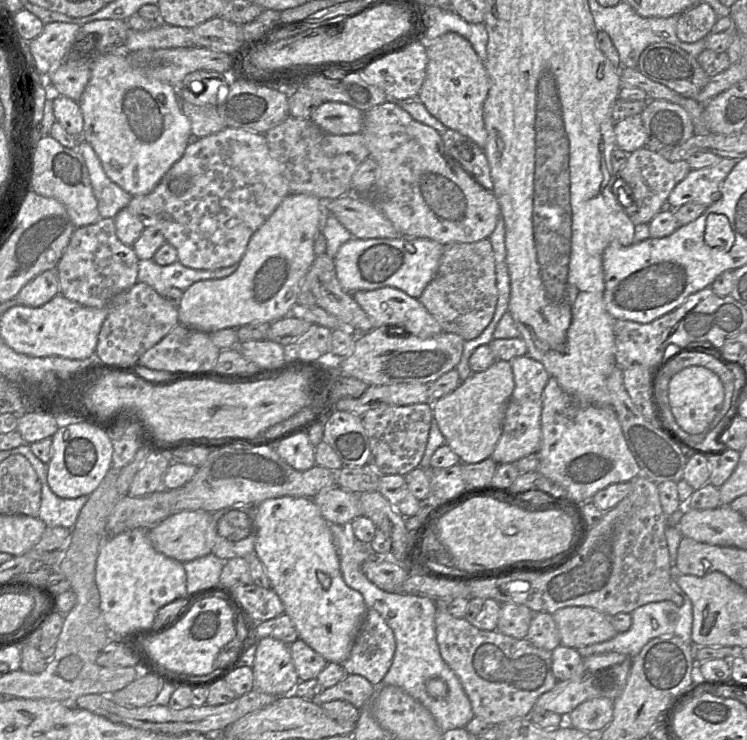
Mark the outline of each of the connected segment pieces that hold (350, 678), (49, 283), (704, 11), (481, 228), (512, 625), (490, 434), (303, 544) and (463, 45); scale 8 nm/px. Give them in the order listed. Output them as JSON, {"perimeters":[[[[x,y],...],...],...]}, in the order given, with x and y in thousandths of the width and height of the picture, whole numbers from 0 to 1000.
{"perimeters":[[[[466,911],[454,923],[436,930],[416,946],[426,951],[446,946],[463,946],[477,957],[485,958],[497,947],[503,934],[505,928],[489,915],[479,911]]],[[[66,364],[33,384],[20,401],[25,411],[52,415],[79,397],[79,378],[75,364]]],[[[938,1],[909,20],[906,50],[913,57],[933,57],[952,45],[960,24],[950,7]]],[[[519,135],[487,151],[483,181],[494,212],[505,220],[499,272],[537,318],[577,323],[593,331],[633,328],[655,322],[671,292],[668,273],[660,259],[641,250],[598,207],[590,181],[582,174],[554,162],[533,138]]],[[[675,815],[669,823],[665,853],[691,864],[701,864],[715,830],[703,818]]],[[[665,485],[653,499],[632,504],[608,528],[580,543],[578,562],[584,568],[597,600],[616,619],[616,626],[633,627],[657,618],[672,585],[679,547],[688,522],[683,489]]],[[[394,670],[361,673],[345,680],[343,705],[345,724],[340,746],[352,761],[363,795],[379,814],[382,830],[394,842],[400,864],[439,895],[458,897],[469,885],[493,820],[483,801],[467,793],[459,782],[442,707],[431,697],[418,673]]],[[[600,43],[569,55],[569,62],[570,104],[558,134],[598,174],[609,176],[629,186],[647,201],[652,188],[647,143],[656,119],[648,84],[643,81],[631,58],[609,43]]]]}

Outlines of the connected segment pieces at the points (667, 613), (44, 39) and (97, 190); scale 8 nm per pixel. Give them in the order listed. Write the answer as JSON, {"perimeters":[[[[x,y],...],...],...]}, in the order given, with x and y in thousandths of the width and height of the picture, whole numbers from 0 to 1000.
{"perimeters":[[[[905,776],[904,781],[900,784],[898,795],[902,800],[913,805],[914,815],[912,819],[906,819],[897,811],[871,814],[859,818],[843,828],[846,834],[846,845],[841,853],[826,855],[826,858],[817,865],[774,876],[772,880],[776,886],[779,889],[784,889],[791,885],[827,881],[847,889],[869,866],[890,857],[902,857],[904,859],[908,859],[917,866],[926,866],[926,814],[920,803],[908,792],[905,786]]],[[[84,30],[59,32],[54,47],[39,57],[54,101],[70,100],[82,88],[106,38],[106,34]]],[[[107,188],[103,203],[116,226],[135,295],[153,295],[162,282],[170,280],[177,265],[141,236],[134,216],[120,195]]]]}

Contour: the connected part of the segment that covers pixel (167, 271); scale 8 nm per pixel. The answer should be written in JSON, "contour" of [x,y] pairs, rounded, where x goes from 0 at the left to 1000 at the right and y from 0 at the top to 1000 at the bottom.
{"contour":[[[205,350],[185,353],[183,377],[203,388],[213,399],[221,400],[228,389],[248,393],[268,378],[305,374],[319,362],[319,355],[289,365],[265,365],[236,353],[228,358],[213,358]]]}

